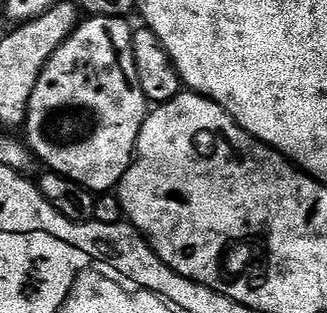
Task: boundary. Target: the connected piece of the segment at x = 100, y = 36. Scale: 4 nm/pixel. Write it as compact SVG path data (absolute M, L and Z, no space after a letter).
M88 16L83 22L76 25L75 30L68 35L66 40L62 42L60 46L58 46L56 53L53 54L52 57L46 62L46 66L42 70L42 74L38 78L38 84L34 86L34 94L30 94L30 102L28 103L28 116L24 119L24 123L22 125L23 135L26 137L26 143L35 159L37 161L40 160L44 163L43 167L50 172L57 172L58 174L62 174L66 178L70 178L74 182L78 182L84 188L90 189L93 194L108 194L113 191L119 185L120 179L126 174L126 170L132 165L132 158L136 155L136 143L138 142L138 134L142 130L142 126L144 125L144 119L148 117L148 113L150 111L150 105L148 99L146 98L146 94L142 94L142 86L138 82L138 70L134 70L134 46L132 45L132 33L134 31L133 25L128 25L129 21L122 16Z

